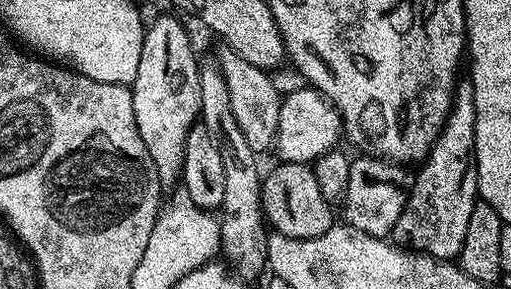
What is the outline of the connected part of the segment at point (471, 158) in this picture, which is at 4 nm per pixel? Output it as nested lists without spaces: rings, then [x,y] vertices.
[[[460,79],[456,83],[456,95],[452,99],[452,110],[446,123],[433,143],[432,149],[419,166],[420,174],[414,177],[414,184],[408,191],[408,202],[398,215],[398,223],[390,237],[395,244],[417,253],[428,253],[431,257],[456,259],[460,256],[462,239],[466,239],[466,226],[470,224],[470,211],[478,203],[478,171],[476,170],[476,112],[474,111],[474,87],[471,80]]]

